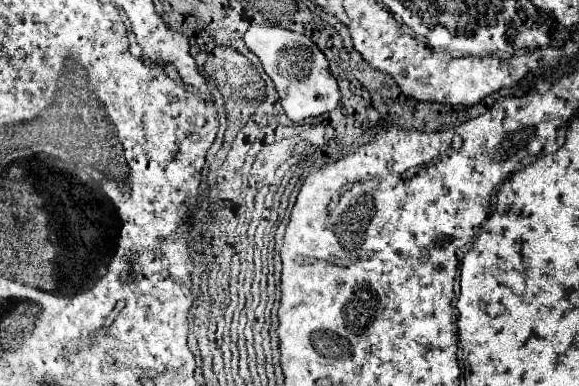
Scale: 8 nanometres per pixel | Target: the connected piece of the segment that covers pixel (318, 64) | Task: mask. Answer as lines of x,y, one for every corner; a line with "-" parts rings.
253,24
245,32
245,44
261,60
263,70
269,74
281,96
285,114
293,122
303,122
305,118
321,116
325,112
335,110
339,102
337,80
331,74
325,54
315,46
315,42
309,36
285,30
281,26

